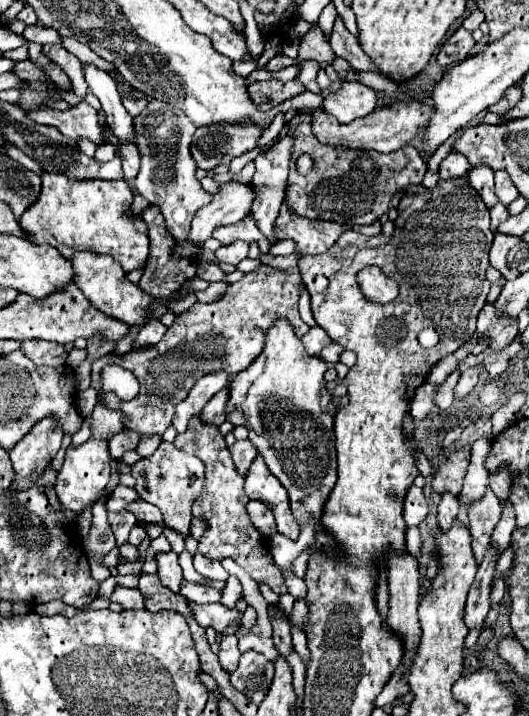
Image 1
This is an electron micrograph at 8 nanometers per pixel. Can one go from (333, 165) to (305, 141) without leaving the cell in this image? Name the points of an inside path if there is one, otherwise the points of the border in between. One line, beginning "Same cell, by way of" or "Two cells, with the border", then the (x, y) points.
Same cell, by way of (323, 150)

